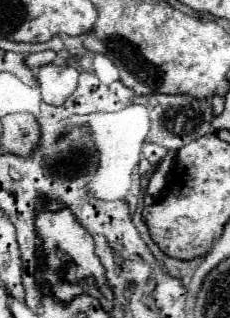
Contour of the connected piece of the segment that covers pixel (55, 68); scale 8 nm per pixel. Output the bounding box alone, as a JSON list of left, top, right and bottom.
[37,64,79,106]

